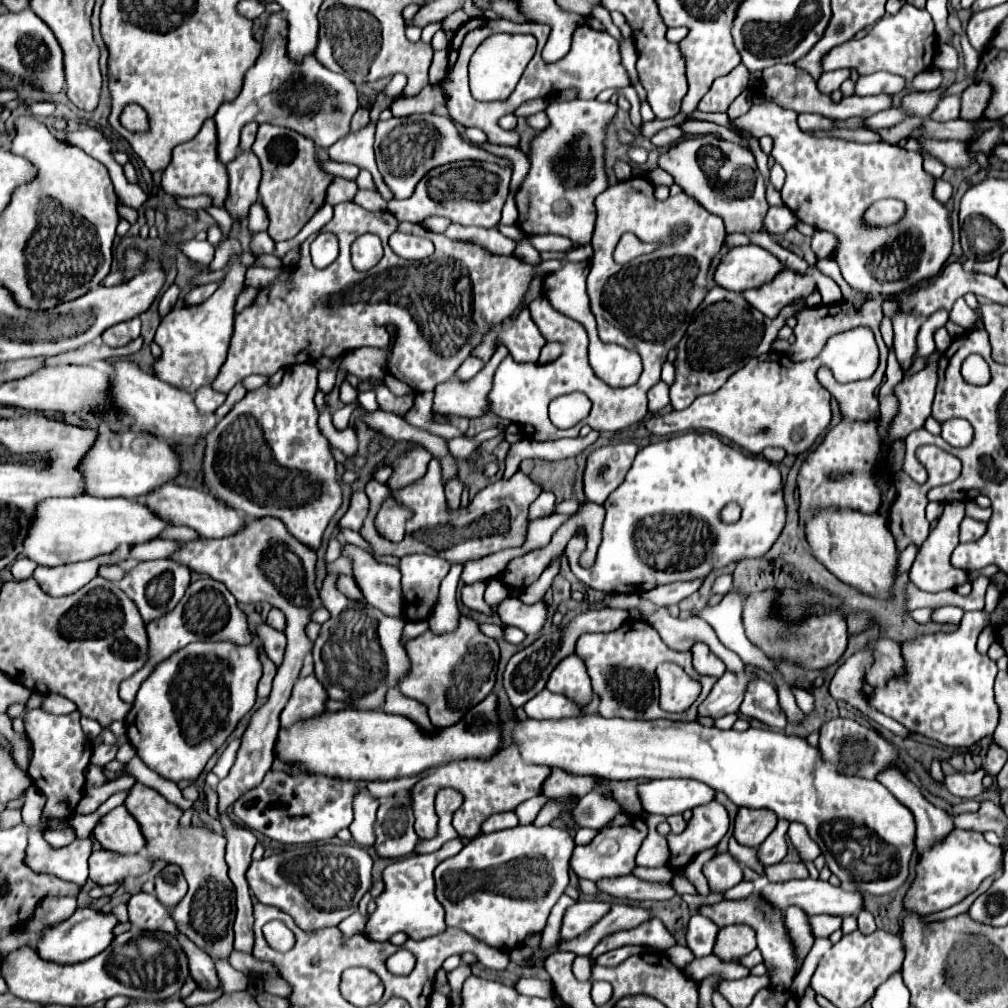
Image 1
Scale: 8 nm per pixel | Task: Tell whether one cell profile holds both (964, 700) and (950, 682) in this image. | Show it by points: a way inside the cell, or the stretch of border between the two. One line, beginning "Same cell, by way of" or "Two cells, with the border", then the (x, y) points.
Same cell, by way of (957, 691)

